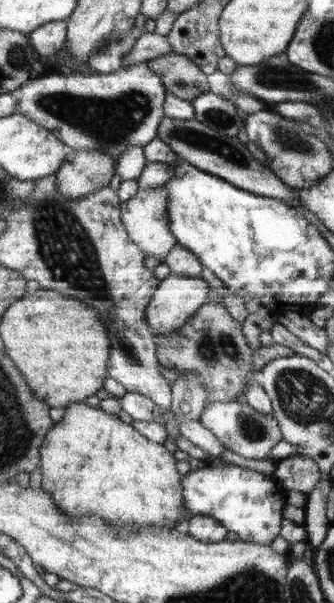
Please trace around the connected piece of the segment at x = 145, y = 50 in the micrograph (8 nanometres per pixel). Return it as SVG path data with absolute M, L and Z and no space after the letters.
M156 32L143 33L131 53L124 57L124 67L149 61L155 57L166 55L173 51L172 45L168 41L167 35L160 35Z

